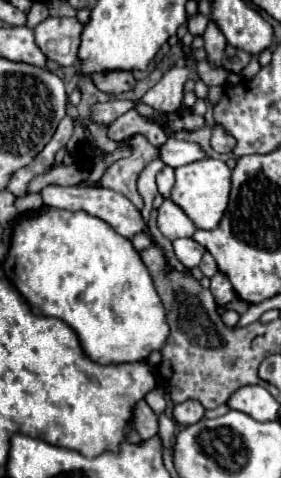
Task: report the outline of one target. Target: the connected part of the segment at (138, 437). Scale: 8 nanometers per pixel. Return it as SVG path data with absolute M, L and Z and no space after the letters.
M140 401L134 409L134 419L128 427L128 441L140 445L144 439L152 439L156 435L158 435L158 415L146 405L146 401Z

